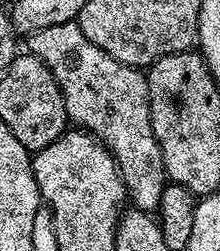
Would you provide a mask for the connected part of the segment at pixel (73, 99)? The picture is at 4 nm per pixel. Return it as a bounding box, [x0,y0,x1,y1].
[27,22,167,213]

